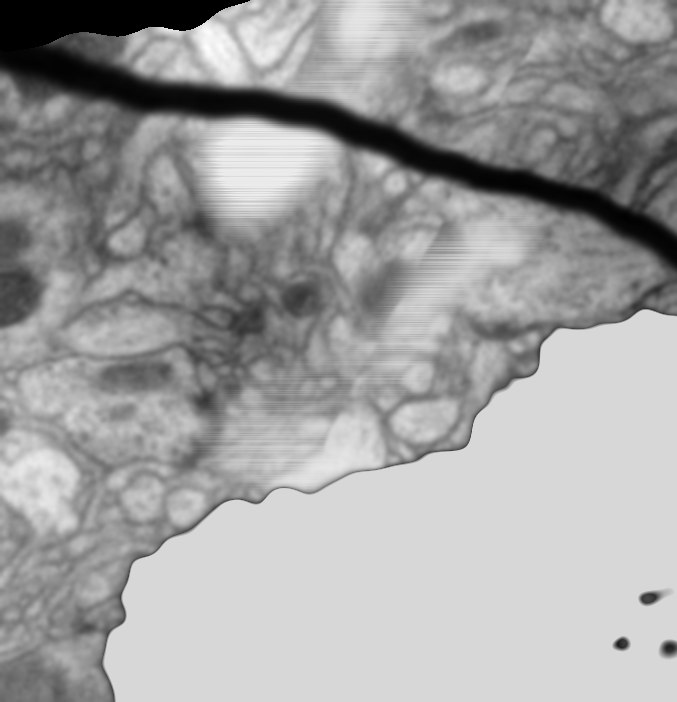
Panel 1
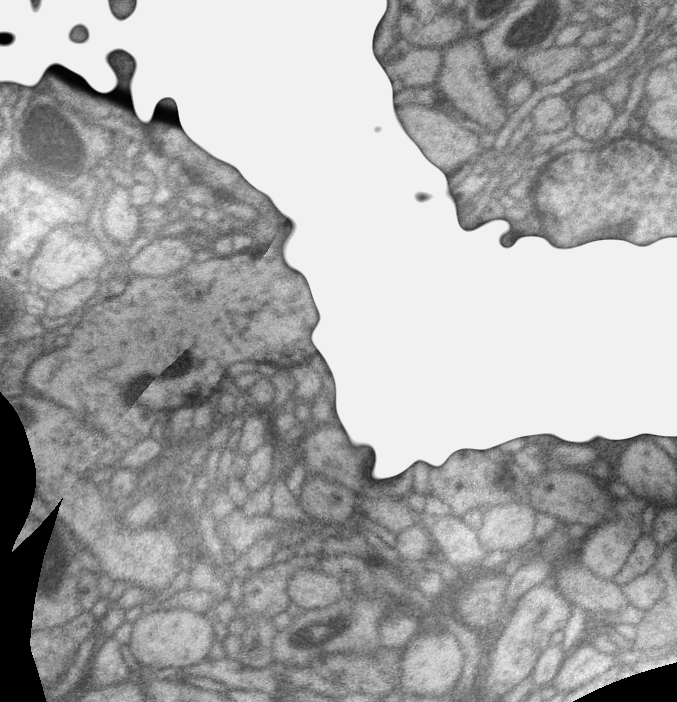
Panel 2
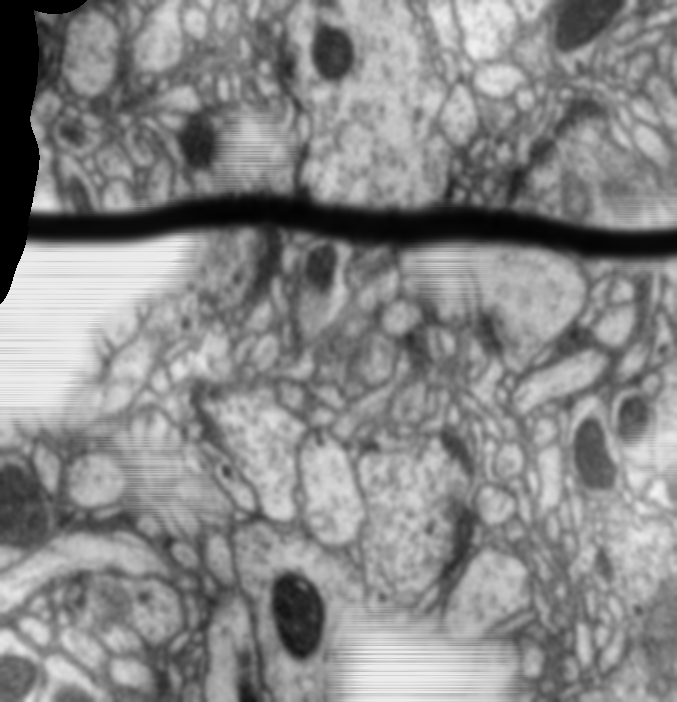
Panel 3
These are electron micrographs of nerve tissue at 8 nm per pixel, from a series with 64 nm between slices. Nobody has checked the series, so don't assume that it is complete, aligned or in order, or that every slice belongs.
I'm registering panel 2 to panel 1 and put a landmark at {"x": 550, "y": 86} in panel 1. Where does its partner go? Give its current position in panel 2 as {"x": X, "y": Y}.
{"x": 254, "y": 540}

